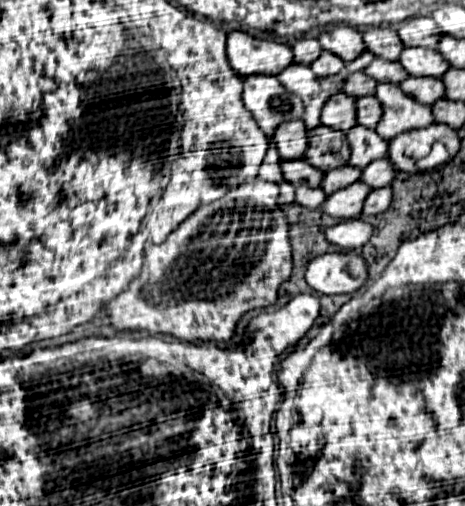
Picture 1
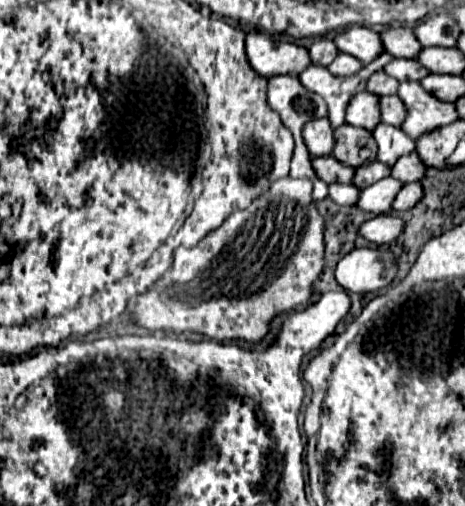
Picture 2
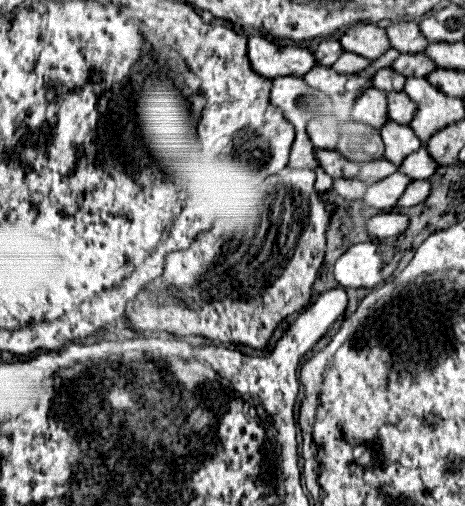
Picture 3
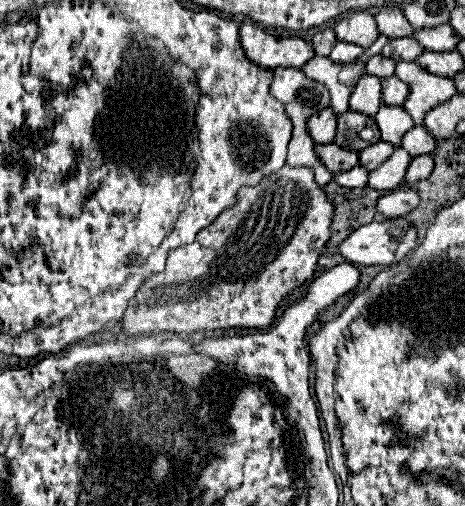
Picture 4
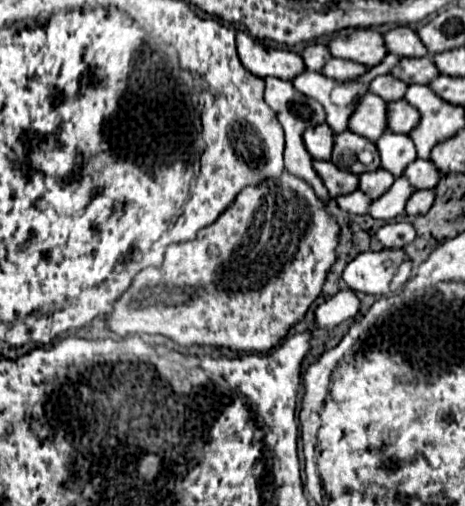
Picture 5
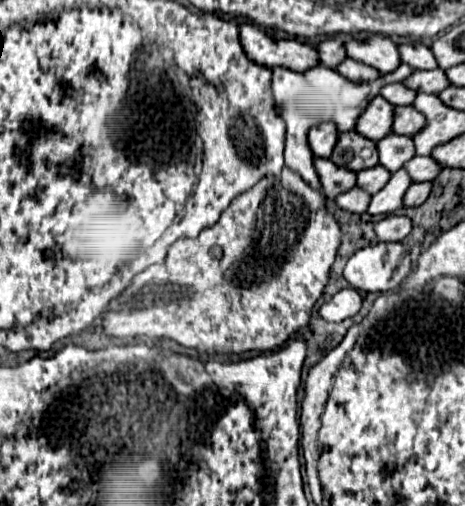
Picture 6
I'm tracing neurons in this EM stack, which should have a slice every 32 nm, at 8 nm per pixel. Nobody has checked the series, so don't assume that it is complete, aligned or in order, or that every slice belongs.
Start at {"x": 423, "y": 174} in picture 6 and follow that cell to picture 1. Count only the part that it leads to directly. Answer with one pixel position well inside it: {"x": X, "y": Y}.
{"x": 379, "y": 174}

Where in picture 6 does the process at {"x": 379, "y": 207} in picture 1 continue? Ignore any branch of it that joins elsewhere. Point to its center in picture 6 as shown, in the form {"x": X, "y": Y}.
{"x": 414, "y": 198}

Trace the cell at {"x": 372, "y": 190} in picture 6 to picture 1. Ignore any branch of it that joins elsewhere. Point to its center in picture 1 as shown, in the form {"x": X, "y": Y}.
{"x": 334, "y": 180}

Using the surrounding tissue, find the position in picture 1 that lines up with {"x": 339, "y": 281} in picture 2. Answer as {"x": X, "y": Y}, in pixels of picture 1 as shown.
{"x": 311, "y": 284}

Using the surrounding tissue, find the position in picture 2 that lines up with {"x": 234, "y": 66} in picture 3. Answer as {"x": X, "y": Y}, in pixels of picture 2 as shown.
{"x": 233, "y": 62}

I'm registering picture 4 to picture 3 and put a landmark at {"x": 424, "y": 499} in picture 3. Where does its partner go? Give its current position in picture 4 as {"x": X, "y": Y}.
{"x": 448, "y": 472}

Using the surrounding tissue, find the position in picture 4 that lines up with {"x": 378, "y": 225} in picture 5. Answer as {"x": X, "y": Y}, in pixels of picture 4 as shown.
{"x": 381, "y": 196}

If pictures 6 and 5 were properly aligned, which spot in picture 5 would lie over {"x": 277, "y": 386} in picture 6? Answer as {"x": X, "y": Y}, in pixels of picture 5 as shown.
{"x": 275, "y": 385}

